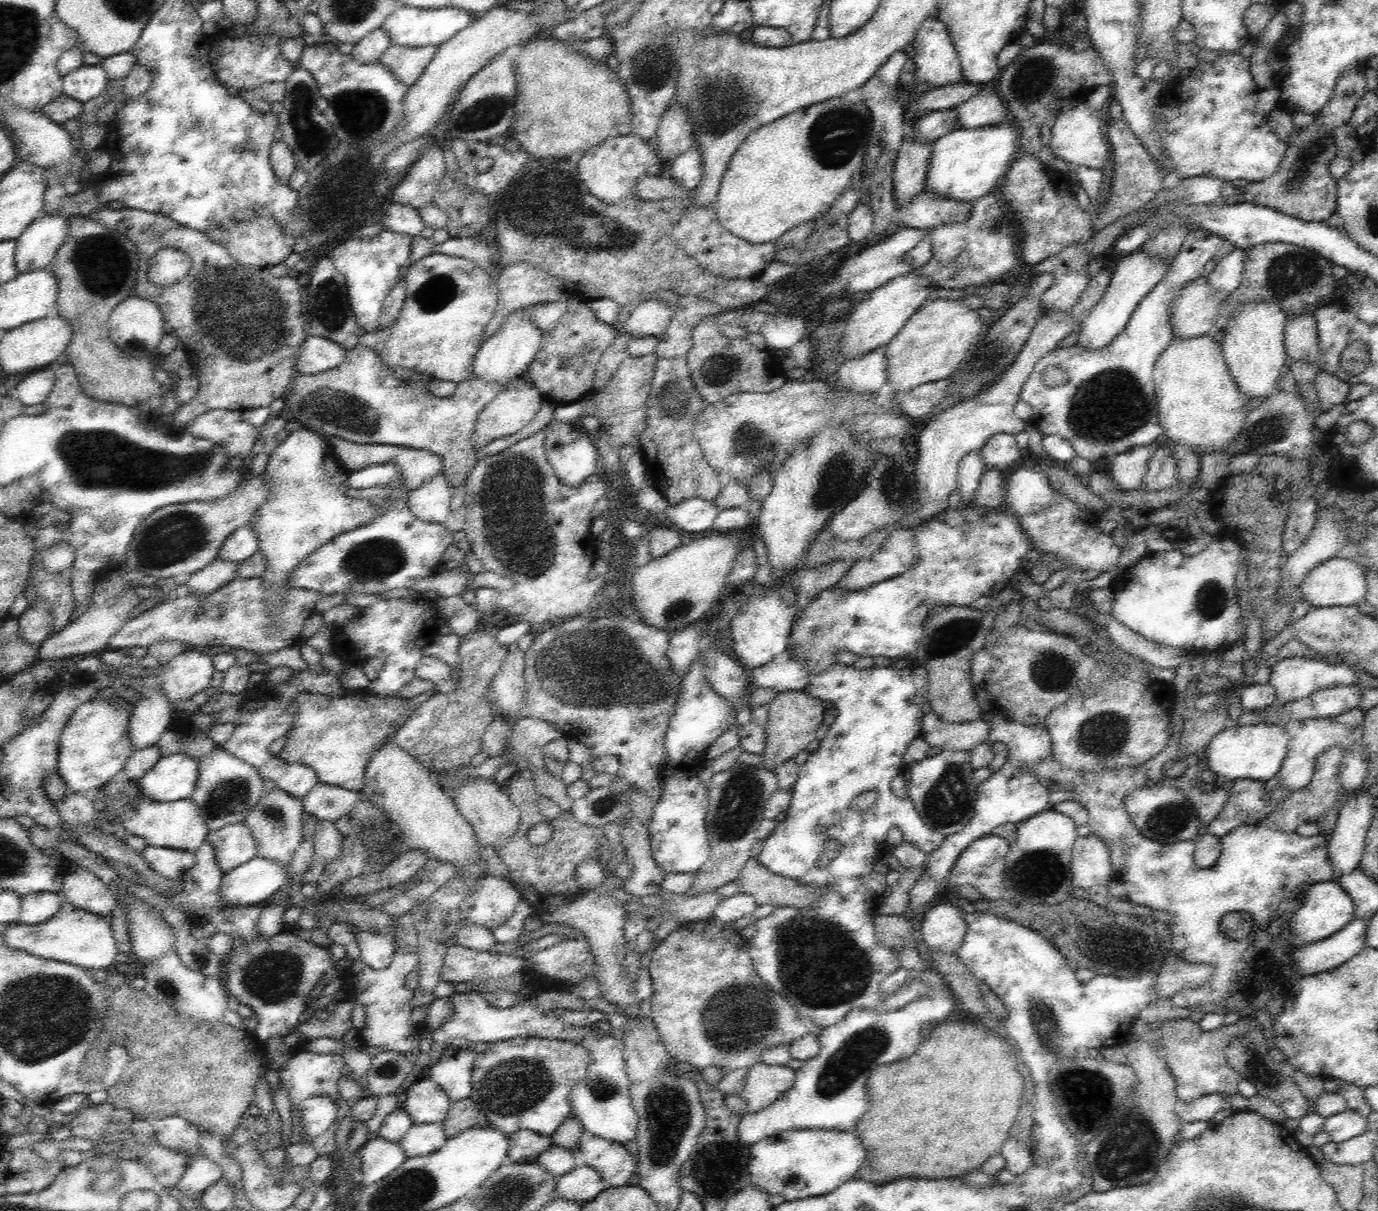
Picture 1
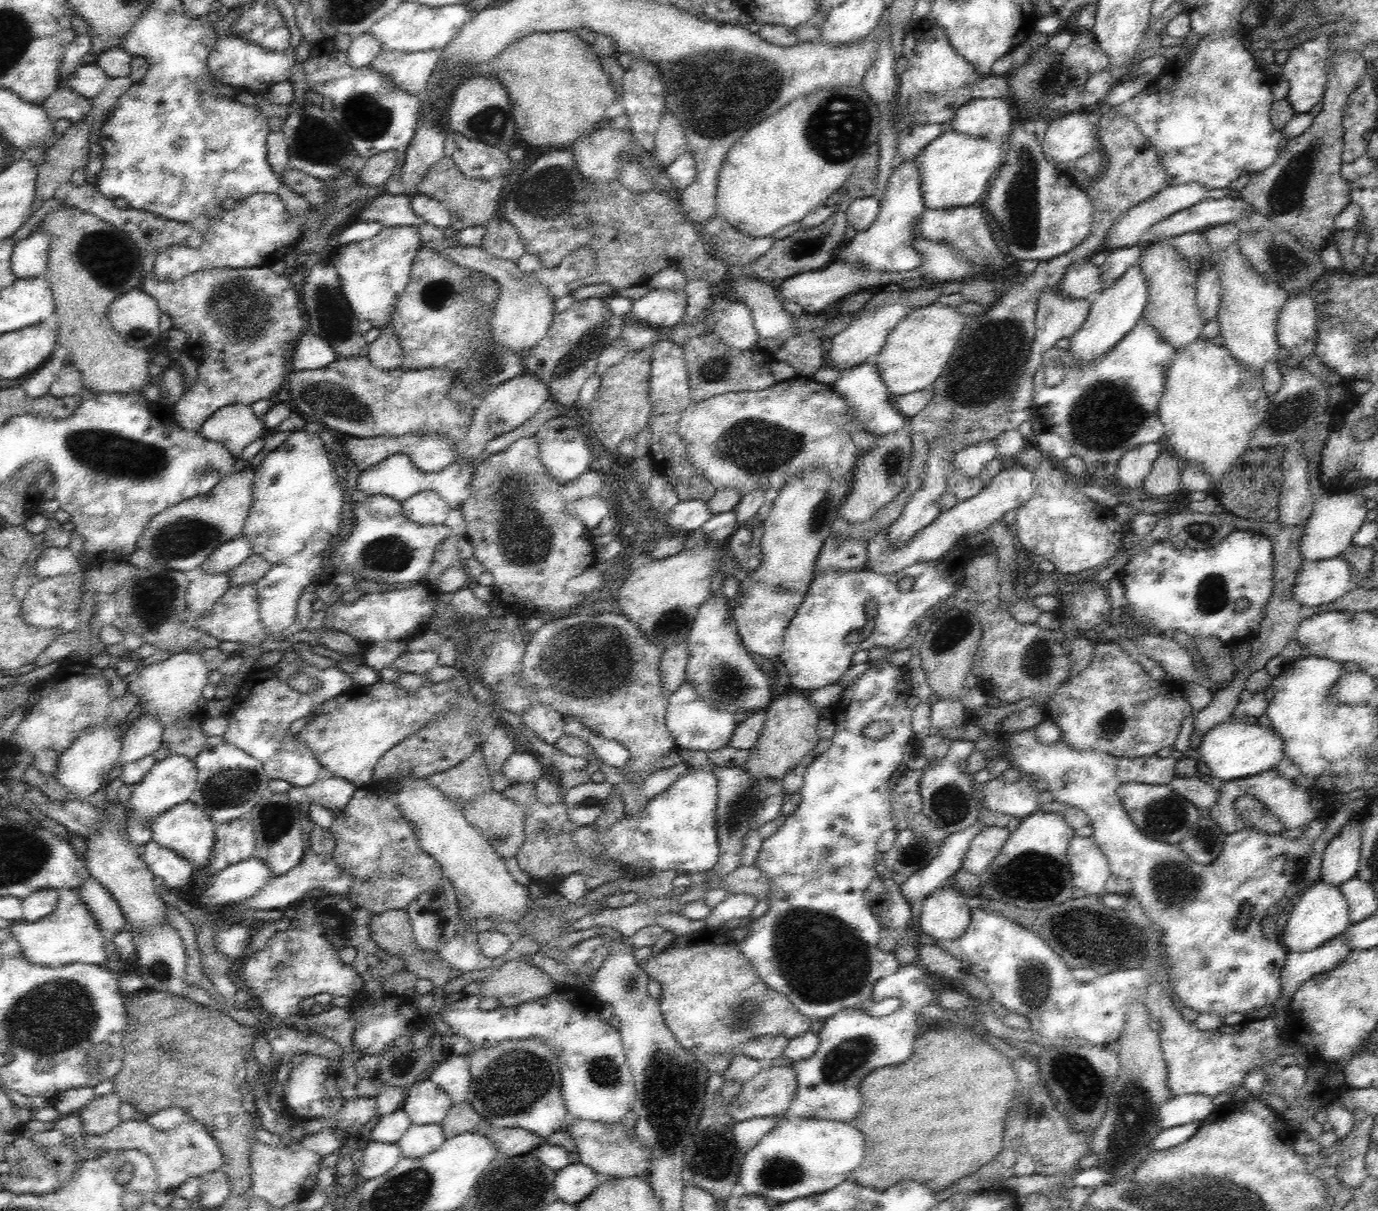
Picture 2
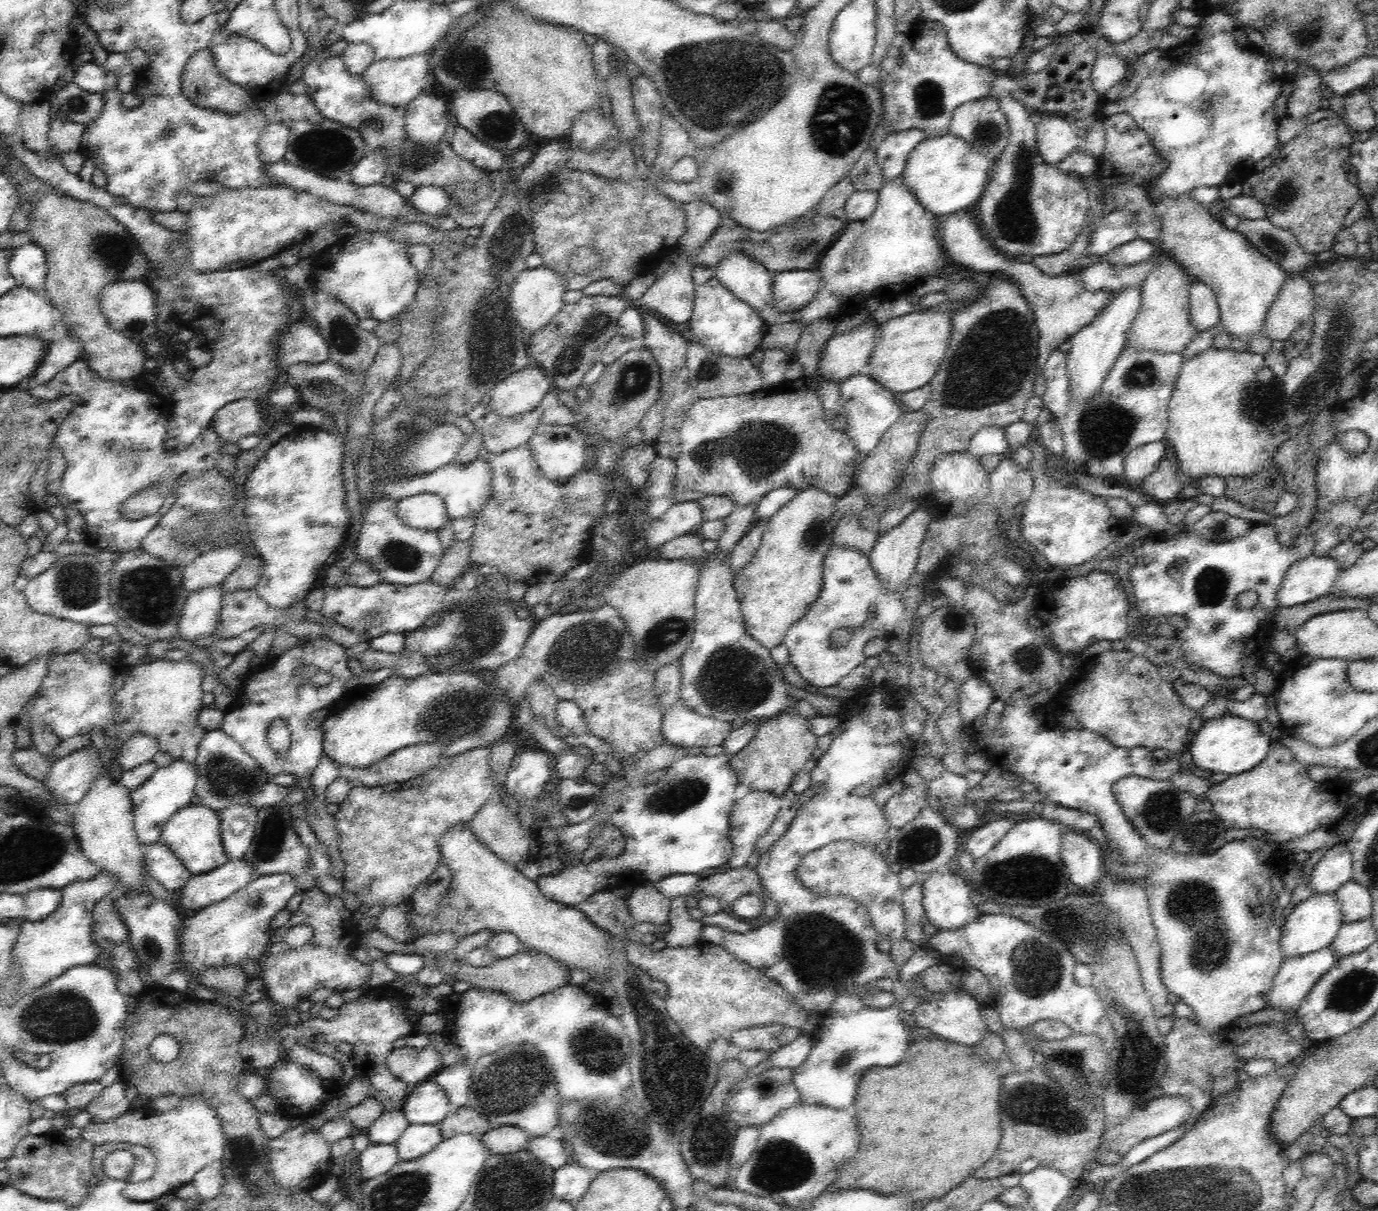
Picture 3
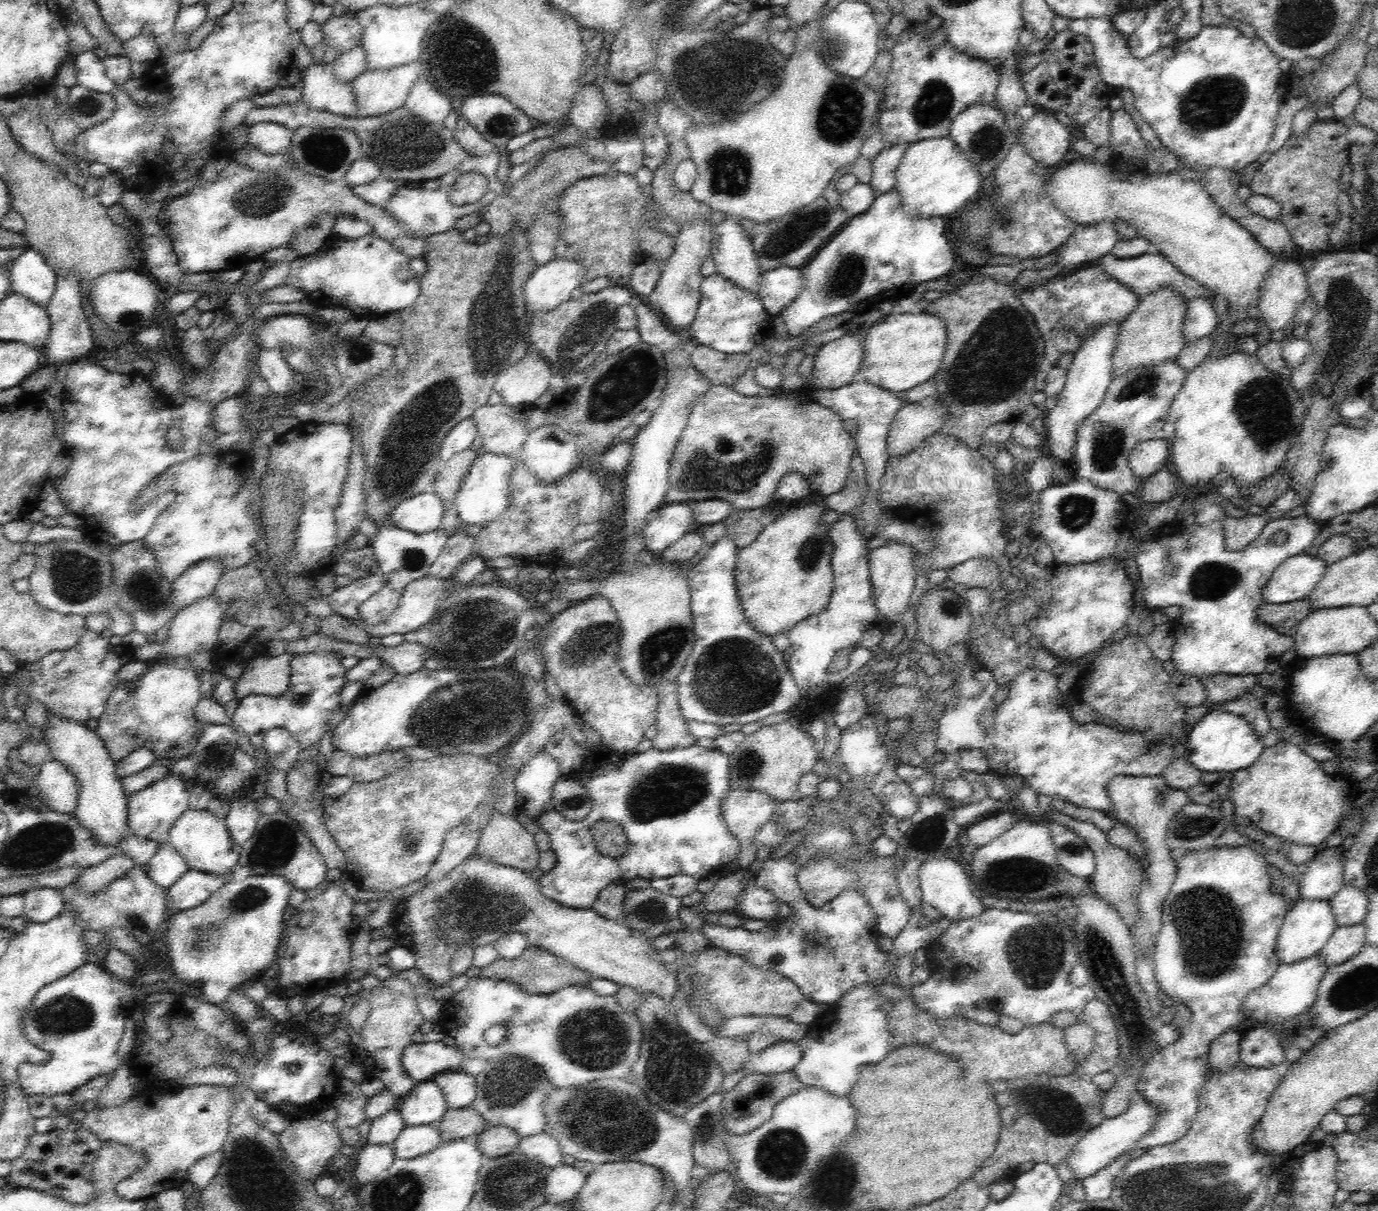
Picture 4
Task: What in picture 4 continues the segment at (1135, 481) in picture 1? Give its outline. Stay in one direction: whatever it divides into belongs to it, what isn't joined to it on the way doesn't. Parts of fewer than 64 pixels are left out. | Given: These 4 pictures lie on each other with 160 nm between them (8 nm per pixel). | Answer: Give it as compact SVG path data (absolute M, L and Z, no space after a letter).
M1152 438L1134 446L1130 452L1129 466L1138 480L1144 480L1163 469L1169 458L1170 444L1167 439Z

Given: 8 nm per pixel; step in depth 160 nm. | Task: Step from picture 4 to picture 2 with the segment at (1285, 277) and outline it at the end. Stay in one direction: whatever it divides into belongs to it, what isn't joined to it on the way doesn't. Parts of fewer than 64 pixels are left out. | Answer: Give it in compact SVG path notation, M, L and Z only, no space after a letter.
M1307 291L1290 294L1276 320L1276 340L1282 348L1292 348L1317 334L1317 308Z

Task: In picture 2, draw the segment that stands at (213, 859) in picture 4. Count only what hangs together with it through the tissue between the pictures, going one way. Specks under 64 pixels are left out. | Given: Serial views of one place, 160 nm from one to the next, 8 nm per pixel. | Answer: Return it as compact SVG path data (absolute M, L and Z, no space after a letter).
M189 800L169 808L168 811L162 812L160 816L151 818L149 822L152 833L151 839L160 846L169 848L182 858L190 861L196 871L209 863L213 853L217 824L218 822L210 819L209 813L204 812L203 808Z

